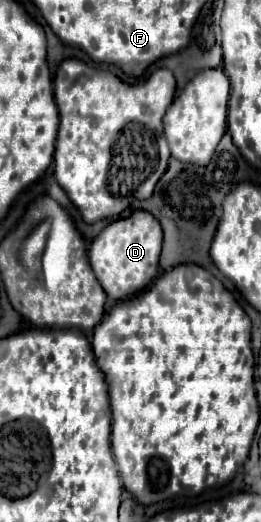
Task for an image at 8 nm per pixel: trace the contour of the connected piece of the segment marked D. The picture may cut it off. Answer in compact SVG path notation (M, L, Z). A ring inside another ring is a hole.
M134 211L126 219L110 223L90 245L90 265L110 299L126 299L146 289L158 273L162 227L148 211Z

